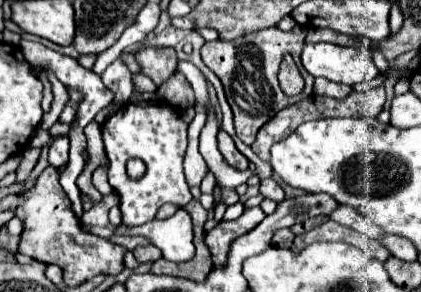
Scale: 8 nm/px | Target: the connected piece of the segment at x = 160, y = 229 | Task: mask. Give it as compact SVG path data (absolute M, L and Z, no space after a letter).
M179 209L173 217L169 217L165 221L153 219L141 227L119 225L115 229L115 233L119 233L119 235L143 235L155 247L161 249L165 259L181 263L181 261L193 259L195 253L192 229L191 217L183 209Z

